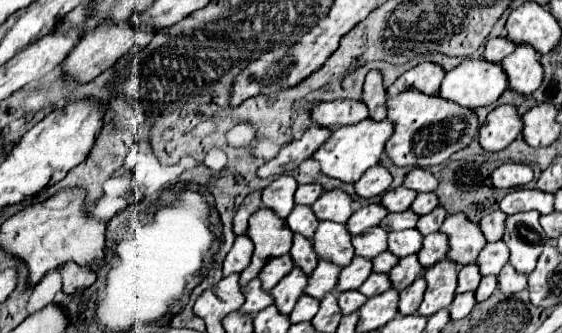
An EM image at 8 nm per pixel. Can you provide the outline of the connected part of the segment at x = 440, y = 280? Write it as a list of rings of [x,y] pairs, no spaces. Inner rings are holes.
[[[442,260],[434,264],[434,268],[428,268],[424,272],[424,280],[428,282],[428,288],[424,292],[424,300],[416,314],[432,316],[434,312],[448,308],[456,294],[456,276],[458,270],[448,260]]]

